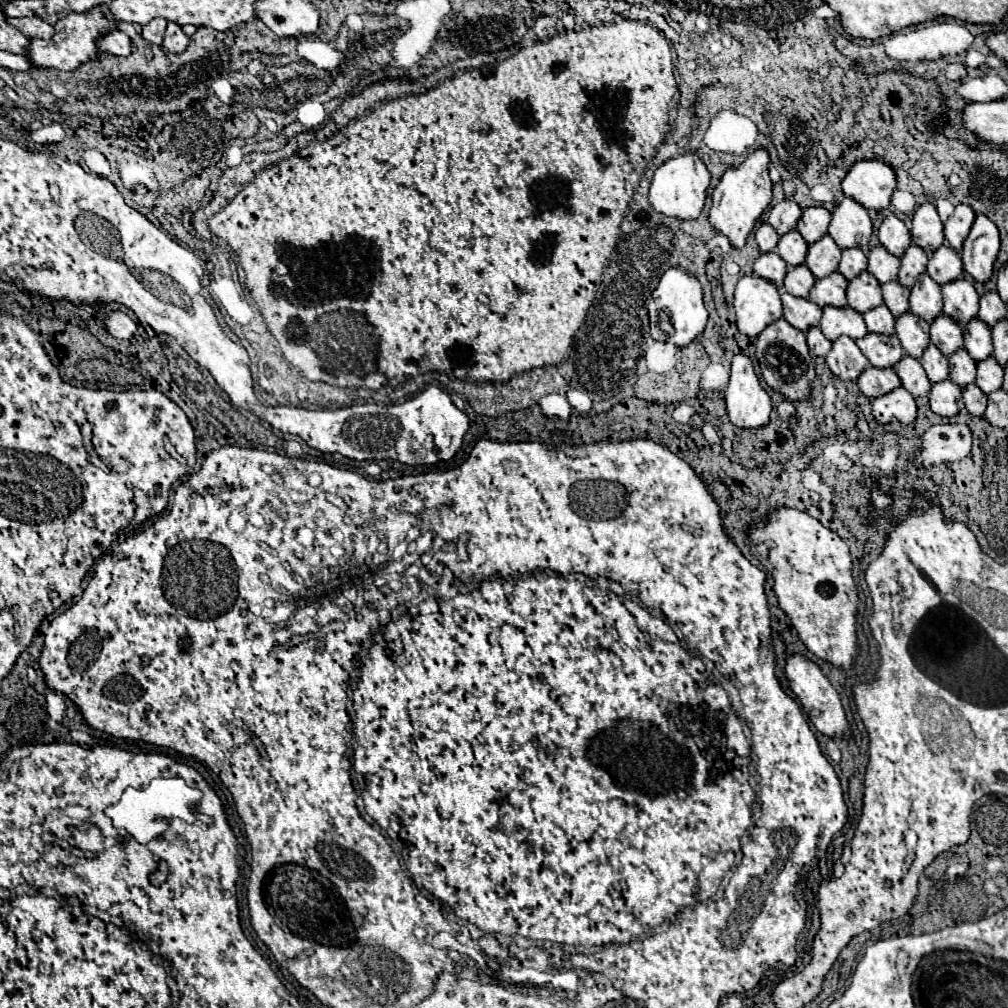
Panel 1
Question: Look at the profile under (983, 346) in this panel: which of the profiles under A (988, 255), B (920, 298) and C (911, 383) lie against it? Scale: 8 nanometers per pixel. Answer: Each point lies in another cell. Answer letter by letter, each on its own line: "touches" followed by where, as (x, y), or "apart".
A: apart
B: apart
C: apart

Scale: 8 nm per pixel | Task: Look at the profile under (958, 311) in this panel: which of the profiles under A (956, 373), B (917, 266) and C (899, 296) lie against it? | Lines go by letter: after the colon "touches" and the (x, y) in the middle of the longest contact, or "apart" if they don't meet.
A: apart
B: apart
C: apart

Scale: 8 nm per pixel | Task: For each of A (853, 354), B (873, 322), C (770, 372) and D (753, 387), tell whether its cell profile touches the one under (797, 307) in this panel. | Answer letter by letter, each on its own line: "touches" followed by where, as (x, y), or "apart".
A: apart
B: apart
C: touches (792, 326)
D: apart

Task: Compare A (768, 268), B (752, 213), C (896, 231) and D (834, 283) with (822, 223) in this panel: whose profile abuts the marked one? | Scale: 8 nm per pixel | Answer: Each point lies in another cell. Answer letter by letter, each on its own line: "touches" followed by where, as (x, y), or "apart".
A: apart
B: apart
C: apart
D: apart

